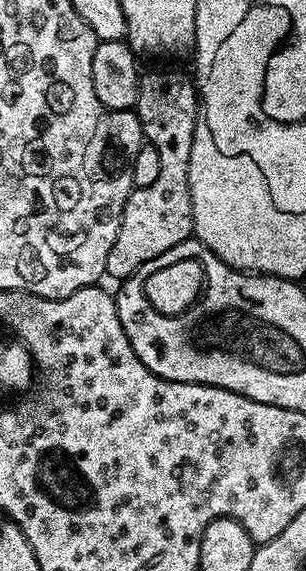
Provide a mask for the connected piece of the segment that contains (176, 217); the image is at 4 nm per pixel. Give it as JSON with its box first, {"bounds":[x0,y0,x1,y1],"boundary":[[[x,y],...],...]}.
{"bounds":[105,71,199,281],"boundary":[[[145,71],[135,108],[142,136],[159,153],[159,177],[146,187],[129,194],[125,202],[119,233],[111,253],[107,253],[105,275],[124,281],[147,261],[167,253],[193,235],[193,206],[189,192],[189,162],[193,134],[199,118],[199,96],[192,78],[181,71]]]}

